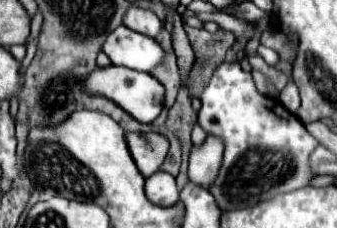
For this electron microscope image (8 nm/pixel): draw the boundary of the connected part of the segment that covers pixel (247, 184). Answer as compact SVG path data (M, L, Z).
M222 63L214 71L202 95L198 123L208 135L220 135L226 145L218 179L208 187L222 211L252 207L276 195L306 187L316 177L310 169L310 153L318 141L278 99L258 91L252 75L242 71L240 63Z

